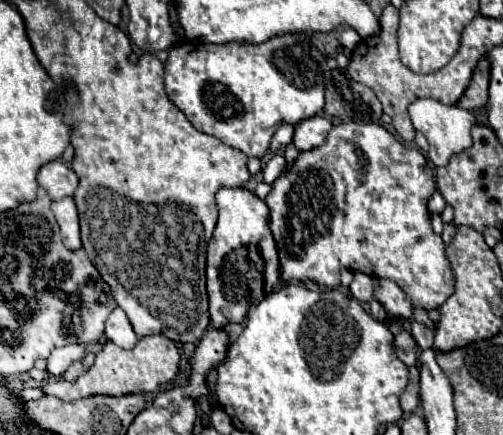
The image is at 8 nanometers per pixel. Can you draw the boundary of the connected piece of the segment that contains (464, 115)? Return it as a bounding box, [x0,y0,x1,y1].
[408,98,476,166]

